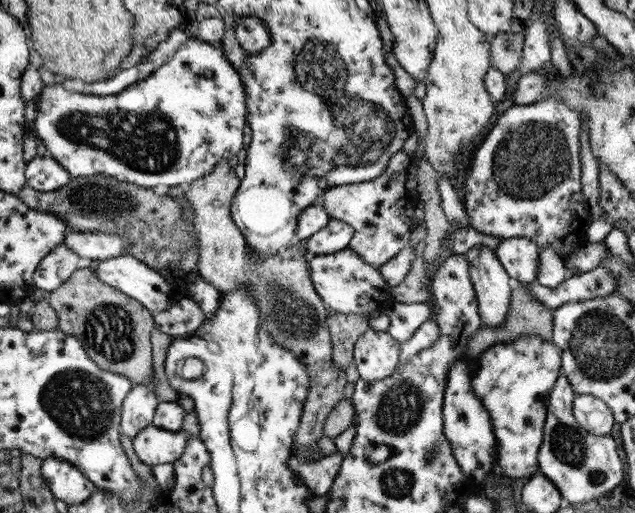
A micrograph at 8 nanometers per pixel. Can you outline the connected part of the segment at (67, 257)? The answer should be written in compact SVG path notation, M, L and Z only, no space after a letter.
M65 244L57 245L45 255L35 271L33 281L37 288L52 292L61 287L71 275L82 267L83 259Z

